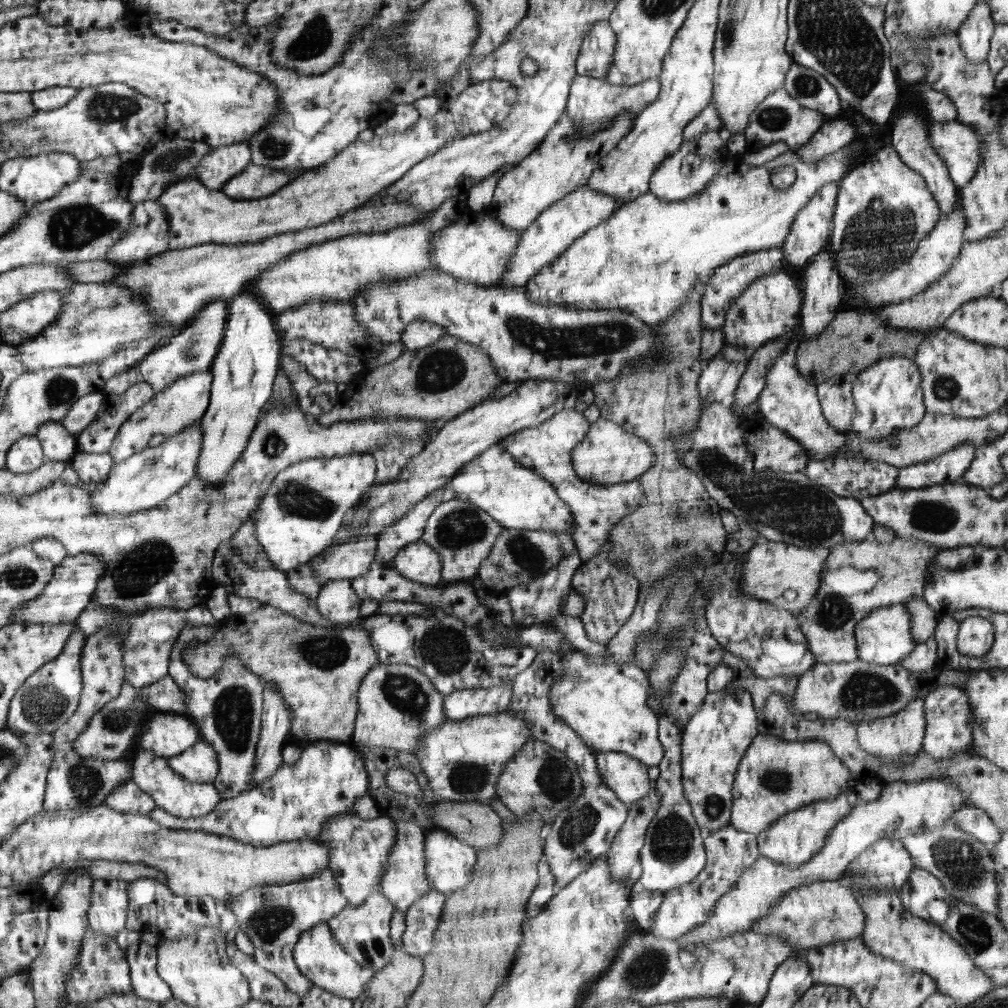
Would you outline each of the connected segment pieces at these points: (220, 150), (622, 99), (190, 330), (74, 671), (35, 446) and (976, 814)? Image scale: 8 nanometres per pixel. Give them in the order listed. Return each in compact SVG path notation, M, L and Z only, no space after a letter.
M248 141L215 147L204 155L204 159L200 159L196 177L209 189L220 191L250 163L251 148Z
M577 74L575 82L572 83L570 98L567 100L567 111L572 121L580 121L580 135L588 133L598 133L600 129L608 127L612 123L612 117L620 115L622 110L634 111L639 114L650 104L653 104L660 95L660 79L654 77L644 80L632 86L620 86L620 84L610 84L603 79L597 79L592 75Z
M218 300L200 310L172 338L160 344L155 351L146 356L143 363L137 366L141 381L152 384L158 392L170 387L176 380L183 379L184 376L209 371L215 363L216 356L219 355L228 320L229 306L226 301Z
M74 622L74 631L68 643L64 645L64 650L60 651L53 661L35 671L30 679L16 691L16 696L11 702L11 711L8 712L12 730L20 731L28 738L42 733L53 734L67 722L70 716L75 714L79 699L82 698L80 656L82 656L82 648L86 642L87 638L84 637L82 629Z
M22 436L12 444L6 455L7 470L11 473L28 473L40 467L46 458L43 446L36 436Z
M975 807L960 808L951 815L950 820L955 821L960 831L972 834L984 844L994 844L1003 834L1003 830L998 829L981 809Z

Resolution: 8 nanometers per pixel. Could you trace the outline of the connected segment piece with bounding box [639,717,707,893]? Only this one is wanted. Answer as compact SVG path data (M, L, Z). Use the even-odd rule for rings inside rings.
M663 717L659 723L659 739L662 741L664 756L659 763L660 773L655 782L655 790L659 795L659 808L656 815L652 818L650 827L647 829L646 844L643 851L639 853L642 860L642 874L639 878L640 884L649 891L660 891L665 893L674 888L691 883L699 872L704 870L707 865L707 850L705 843L705 832L699 828L698 822L695 821L694 810L691 809L691 803L687 800L683 792L683 764L682 764L682 734L680 728L671 718Z

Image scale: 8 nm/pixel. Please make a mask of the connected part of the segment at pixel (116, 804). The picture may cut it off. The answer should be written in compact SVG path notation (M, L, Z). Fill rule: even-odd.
M131 779L114 788L105 799L105 803L117 812L140 814L142 816L149 816L150 812L153 812L156 808L153 799L139 790Z

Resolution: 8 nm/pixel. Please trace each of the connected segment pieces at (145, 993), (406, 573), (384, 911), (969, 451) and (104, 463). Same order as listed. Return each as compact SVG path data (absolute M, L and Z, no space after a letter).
M142 940L126 949L126 960L131 970L133 994L158 1003L173 996L170 986L157 971L158 947Z
M422 538L404 547L392 560L400 575L418 584L439 585L443 578L443 561L439 552Z
M380 891L368 895L360 905L347 905L340 914L327 921L336 940L342 944L347 954L353 956L354 960L364 966L379 971L384 968L392 956L392 942L390 942L390 918L392 918L394 906L390 904L388 897Z
M965 444L952 448L946 454L902 467L898 472L895 488L921 489L944 483L963 482L964 473L974 460L976 450L973 444Z
M78 450L70 465L80 476L80 482L96 484L96 482L102 483L105 480L114 462L115 460L112 459L109 452L105 454L87 454Z

